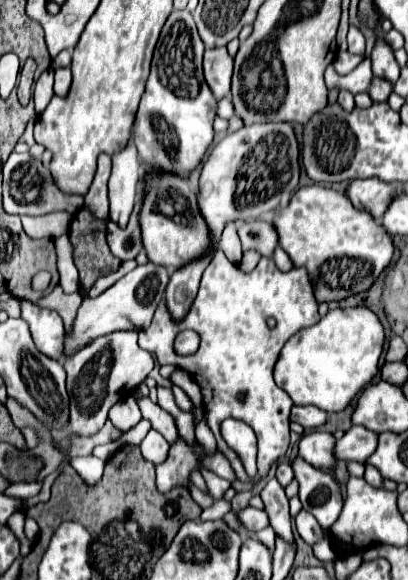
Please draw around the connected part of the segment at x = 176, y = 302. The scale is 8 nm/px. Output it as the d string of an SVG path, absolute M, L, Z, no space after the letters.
M208 255L196 263L188 263L188 267L178 269L170 277L170 283L166 287L166 307L168 307L168 313L172 319L182 321L184 315L190 311L192 301L198 291L200 277L202 277L206 265L210 263L210 259L212 257Z

